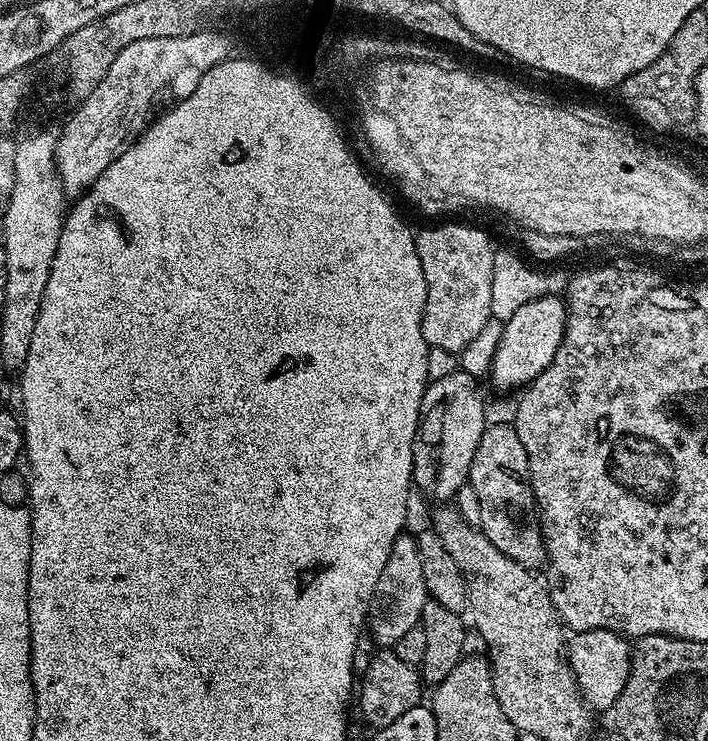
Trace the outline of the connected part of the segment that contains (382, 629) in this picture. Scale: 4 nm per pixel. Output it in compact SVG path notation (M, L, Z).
M401 534L394 542L368 608L366 628L372 631L373 638L380 646L394 646L398 638L403 638L408 631L418 627L423 618L423 607L430 599L426 578L422 578L422 556L418 554L416 536L408 535Z

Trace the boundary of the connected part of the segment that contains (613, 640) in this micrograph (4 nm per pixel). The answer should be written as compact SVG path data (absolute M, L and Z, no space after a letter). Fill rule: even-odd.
M601 628L577 632L567 641L566 659L576 676L580 695L588 703L589 708L593 710L613 709L618 694L622 694L622 686L626 686L626 678L630 674L632 644L619 632Z

